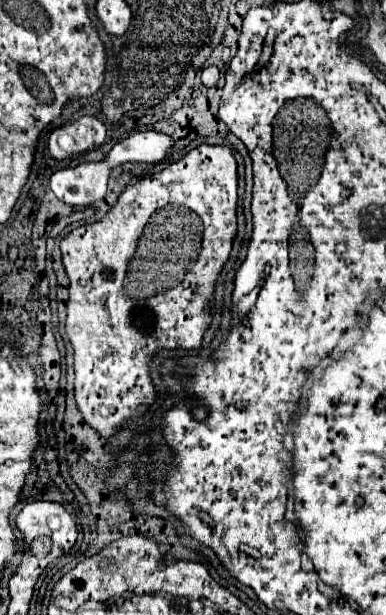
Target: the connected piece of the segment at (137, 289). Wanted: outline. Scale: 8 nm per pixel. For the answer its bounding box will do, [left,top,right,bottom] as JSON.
[62,145,238,435]

